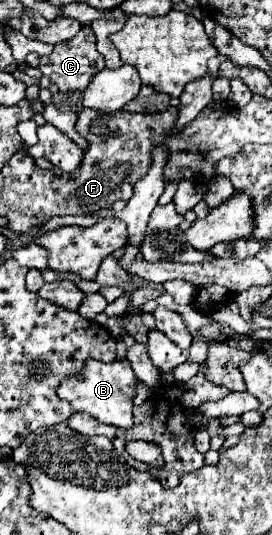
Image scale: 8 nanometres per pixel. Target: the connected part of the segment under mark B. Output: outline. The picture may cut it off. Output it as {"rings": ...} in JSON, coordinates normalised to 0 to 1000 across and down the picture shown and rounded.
{"rings":[[[467,671],[415,675],[415,679],[320,675],[320,682],[305,690],[305,701],[313,701],[305,712],[290,712],[276,705],[239,705],[239,712],[224,712],[224,720],[210,727],[217,746],[254,750],[268,768],[320,772],[342,783],[357,783],[364,791],[423,794],[423,798],[452,798],[452,802],[489,798],[482,768],[489,768],[489,742],[496,742],[504,705],[496,705],[474,675]]]}

